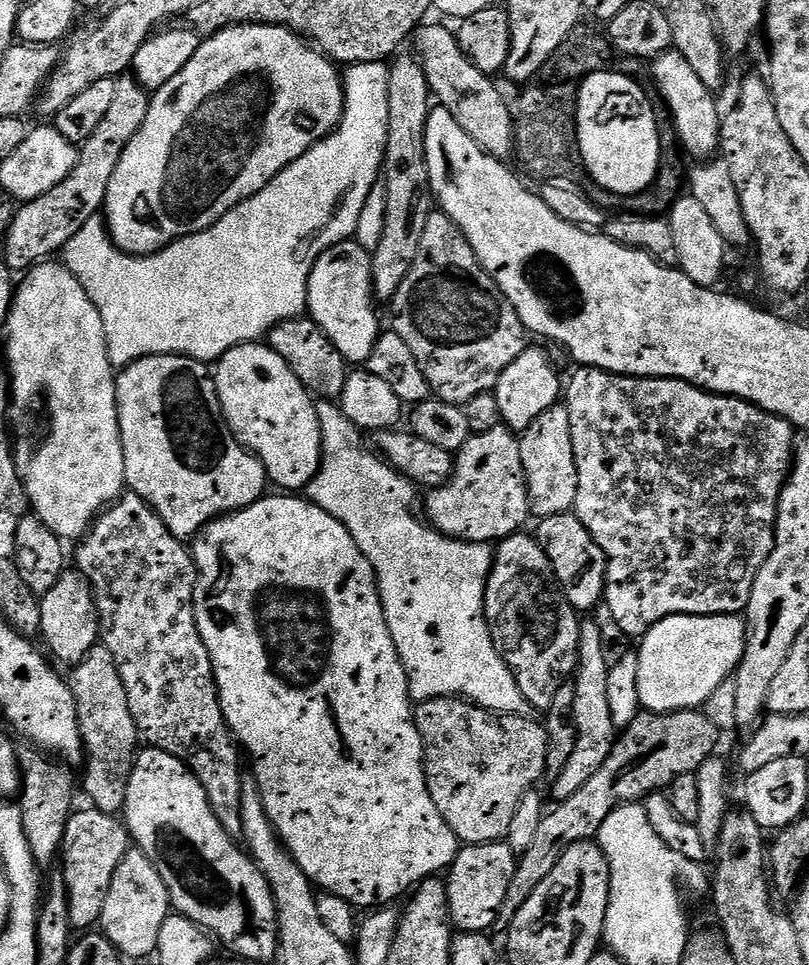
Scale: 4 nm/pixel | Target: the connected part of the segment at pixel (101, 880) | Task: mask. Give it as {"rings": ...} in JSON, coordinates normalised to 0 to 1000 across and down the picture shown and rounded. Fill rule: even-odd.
{"rings":[[[104,835],[100,841],[99,838],[90,840],[77,880],[77,907],[84,918],[90,963],[114,964],[122,959],[126,939],[131,939],[131,926],[136,926],[136,914],[141,914],[141,902],[146,902],[146,893],[151,893],[159,878],[158,858],[147,845],[137,846],[112,835]]]}

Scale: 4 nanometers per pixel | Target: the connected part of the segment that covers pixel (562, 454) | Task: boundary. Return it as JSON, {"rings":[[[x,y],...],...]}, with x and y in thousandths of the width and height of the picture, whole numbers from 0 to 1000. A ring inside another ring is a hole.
{"rings":[[[689,417],[675,429],[669,429],[642,453],[648,494],[653,501],[653,530],[671,537],[707,531],[714,516],[714,483],[710,479],[710,454],[705,454],[705,429]]]}

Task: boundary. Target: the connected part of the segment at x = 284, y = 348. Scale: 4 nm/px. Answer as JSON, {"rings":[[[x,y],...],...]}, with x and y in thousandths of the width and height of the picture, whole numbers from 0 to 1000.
{"rings":[[[379,326],[366,327],[362,332],[351,332],[336,339],[329,349],[331,360],[337,361],[363,383],[363,388],[391,412],[418,412],[428,400],[433,384],[429,373],[418,367],[418,359],[403,350],[403,346]]]}

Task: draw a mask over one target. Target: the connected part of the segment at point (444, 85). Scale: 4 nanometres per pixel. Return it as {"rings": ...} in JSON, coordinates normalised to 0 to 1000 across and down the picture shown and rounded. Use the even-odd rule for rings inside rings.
{"rings":[[[529,23],[514,30],[512,46],[513,41],[513,53],[527,73],[529,89],[538,107],[556,114],[556,118],[561,118],[561,126],[566,126],[566,131],[571,131],[571,135],[576,135],[576,139],[581,139],[581,143],[591,147],[591,151],[596,151],[613,165],[627,167],[638,151],[637,127],[633,125],[629,105],[623,105],[622,97],[613,92],[614,84],[591,73],[586,64],[581,64],[581,60],[564,42],[560,30]]]}

